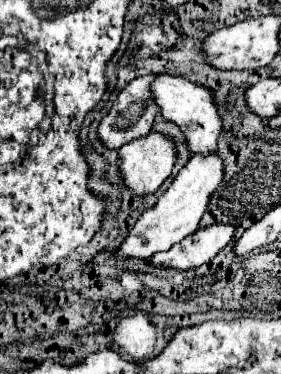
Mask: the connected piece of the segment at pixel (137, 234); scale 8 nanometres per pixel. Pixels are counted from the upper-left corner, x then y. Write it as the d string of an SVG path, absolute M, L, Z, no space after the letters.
M215 152L211 156L193 156L173 178L169 188L161 194L157 204L139 216L135 226L127 232L123 244L113 252L113 256L117 260L149 258L153 252L169 250L173 244L193 234L207 208L211 192L215 192L221 182L223 182L223 162L219 160L219 156L215 156Z

